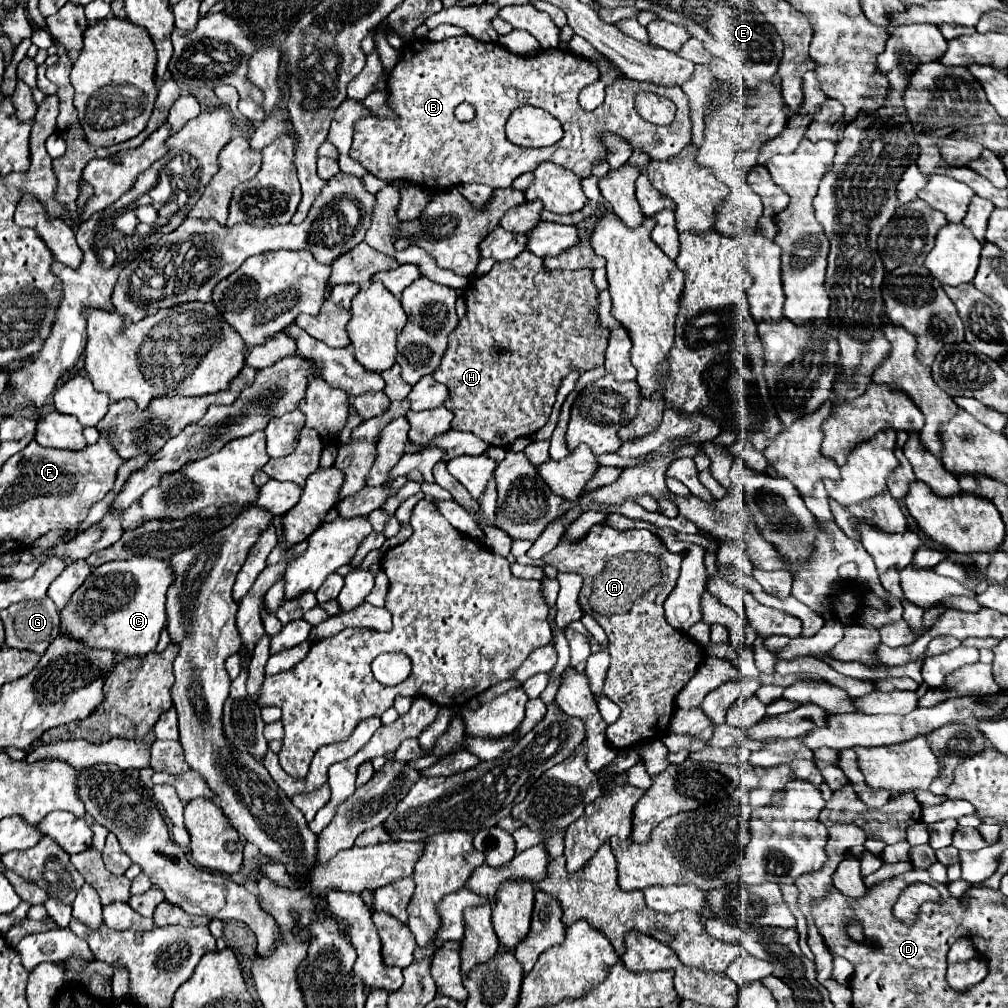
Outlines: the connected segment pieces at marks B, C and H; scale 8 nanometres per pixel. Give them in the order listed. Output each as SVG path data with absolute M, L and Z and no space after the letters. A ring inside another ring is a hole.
M462 34L462 36L456 36L456 38L442 40L442 42L410 40L410 42L406 42L406 46L404 46L404 50L402 50L402 56L400 56L400 62L394 66L394 70L390 72L390 78L388 78L388 104L390 104L390 108L394 110L394 114L396 114L398 118L396 118L396 120L380 120L380 118L374 118L374 114L370 114L370 116L358 120L358 122L354 124L354 136L352 136L350 158L354 158L356 162L360 162L370 174L378 176L380 180L386 180L386 182L390 182L390 180L408 180L408 182L420 184L424 190L446 190L446 188L452 188L452 186L472 184L472 182L476 182L476 184L488 184L488 186L492 186L492 188L508 188L508 186L510 186L520 174L524 174L524 172L532 172L532 170L534 170L540 162L544 162L544 160L558 162L560 166L564 166L564 168L576 172L580 178L588 178L594 160L598 160L598 158L606 160L606 148L604 148L604 144L600 142L602 134L604 134L606 130L616 132L618 136L626 138L626 140L632 144L634 150L636 150L636 148L642 148L652 160L666 160L666 158L672 158L672 156L676 156L676 154L678 154L678 152L690 142L690 128L692 128L692 124L690 124L688 98L686 98L686 94L682 92L680 86L660 86L660 94L662 94L662 96L668 96L670 100L674 100L674 104L676 104L676 108L678 108L678 110L676 110L676 118L674 118L674 122L668 124L666 128L662 128L662 126L648 124L648 122L642 120L642 118L638 116L638 112L634 110L634 96L636 96L636 92L640 92L640 90L652 90L652 92L654 92L654 88L646 88L646 86L644 86L646 82L634 82L634 80L626 78L624 74L618 74L616 80L614 80L612 84L608 84L604 104L600 104L600 106L598 106L596 110L592 110L592 112L582 110L580 104L578 104L578 94L580 94L580 90L582 90L584 86L592 84L592 82L598 82L598 80L600 80L600 72L598 72L598 66L596 66L594 62L590 62L590 60L586 60L586 58L582 58L582 56L576 56L576 54L572 54L572 52L568 52L568 50L560 50L560 48L554 48L554 50L548 50L548 52L540 52L538 56L522 56L522 54L514 54L514 52L510 52L508 48L504 48L504 46L498 44L498 42L482 42L482 40L478 40L478 38L474 38L474 36L470 36L470 34ZM460 102L470 102L470 104L476 108L476 116L474 116L472 122L458 122L458 120L456 120L456 116L454 116L454 108L456 108ZM524 104L530 104L530 106L536 106L536 108L548 110L554 118L558 118L558 120L562 122L562 128L564 128L564 138L562 138L560 142L556 142L554 146L550 146L550 148L520 148L520 146L514 146L514 144L506 138L504 126L506 126L506 122L508 122L512 110L516 110L518 106L524 106Z
M134 556L128 560L114 560L104 562L102 566L94 568L86 582L74 592L70 604L64 608L60 616L60 630L86 642L90 648L112 648L126 656L144 656L152 652L158 644L160 632L166 626L166 590L174 582L174 570L168 560L150 558L150 556Z
M524 250L522 254L518 254L514 260L504 260L504 262L496 262L494 268L484 274L484 276L474 276L468 286L464 288L464 300L466 300L466 314L464 318L458 322L458 328L450 334L450 342L446 348L446 354L442 358L442 364L434 370L434 378L442 384L446 384L448 388L448 398L444 402L444 406L454 412L454 422L450 424L454 430L460 432L470 432L478 438L482 438L488 446L498 446L508 450L508 446L522 436L532 436L536 430L540 430L546 422L548 416L552 412L552 404L556 400L556 392L560 388L560 382L574 370L592 370L594 366L602 366L604 364L604 350L606 350L606 342L610 338L610 328L598 326L598 290L592 284L592 270L546 270L542 258L538 258L536 254Z

